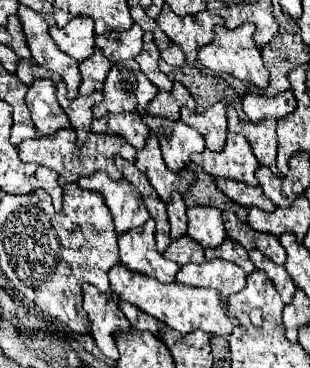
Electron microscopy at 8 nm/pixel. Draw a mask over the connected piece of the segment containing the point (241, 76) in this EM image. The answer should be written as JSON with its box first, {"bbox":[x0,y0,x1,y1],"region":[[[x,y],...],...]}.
{"bbox":[198,24,268,90],"region":[[[242,24],[236,30],[228,30],[224,26],[218,26],[214,32],[214,40],[198,50],[198,62],[212,72],[230,74],[238,80],[250,82],[252,86],[256,86],[260,90],[266,90],[268,70],[262,64],[262,56],[260,56],[260,50],[256,48],[256,44],[252,40],[252,34],[254,34],[254,24]]]}

